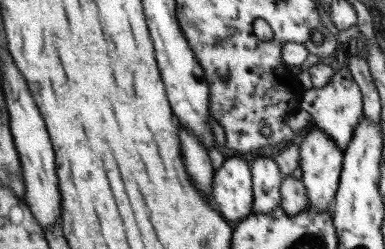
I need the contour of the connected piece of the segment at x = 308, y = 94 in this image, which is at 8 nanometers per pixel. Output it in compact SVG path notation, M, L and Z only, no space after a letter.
M346 66L339 68L329 78L329 82L321 89L310 89L303 91L299 98L299 109L310 114L311 125L321 129L333 142L337 143L341 152L351 138L353 127L363 116L362 99L358 86L350 76Z

